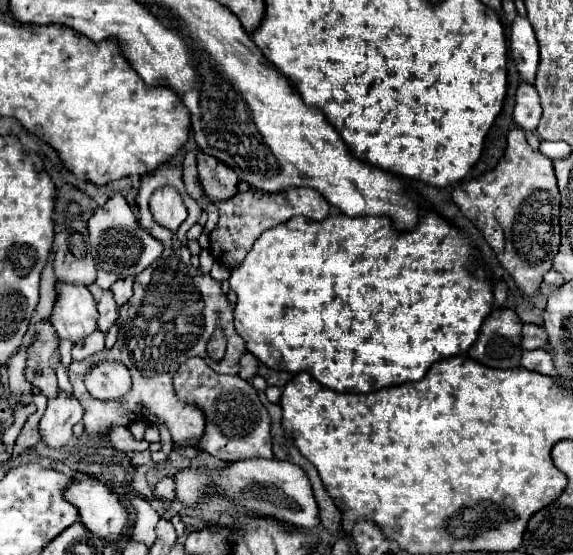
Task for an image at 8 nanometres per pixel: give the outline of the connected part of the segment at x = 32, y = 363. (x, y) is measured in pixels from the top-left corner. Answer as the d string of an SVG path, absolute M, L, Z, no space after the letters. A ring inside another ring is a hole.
M50 318L34 322L36 334L30 338L30 344L26 348L26 368L24 376L28 382L38 386L40 394L46 398L56 398L60 388L56 382L56 370L62 364L60 362L60 336L52 324Z

